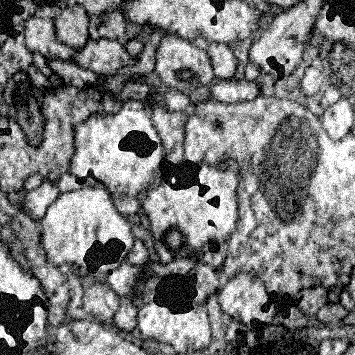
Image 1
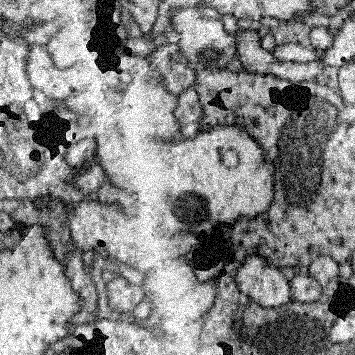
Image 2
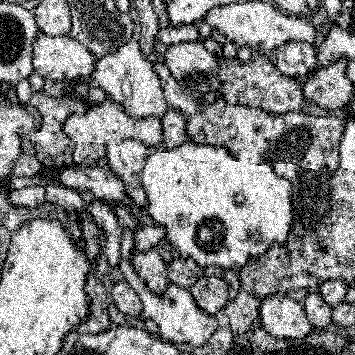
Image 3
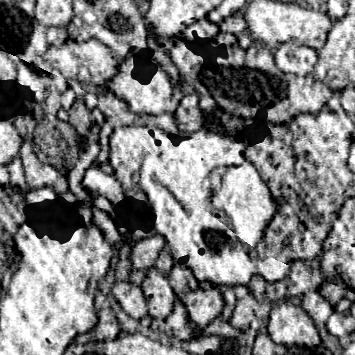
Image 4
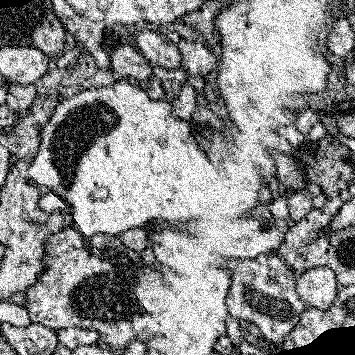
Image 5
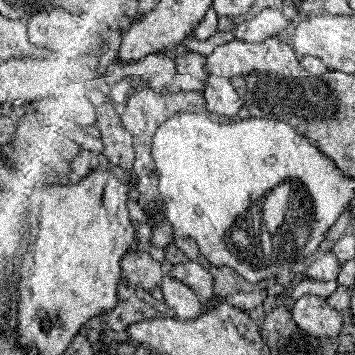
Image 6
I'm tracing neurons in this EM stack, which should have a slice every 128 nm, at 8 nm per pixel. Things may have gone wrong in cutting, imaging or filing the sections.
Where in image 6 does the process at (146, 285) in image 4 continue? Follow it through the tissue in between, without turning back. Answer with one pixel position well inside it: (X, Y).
(177, 295)

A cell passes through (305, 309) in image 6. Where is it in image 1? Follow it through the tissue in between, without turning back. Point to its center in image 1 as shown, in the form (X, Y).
(244, 298)

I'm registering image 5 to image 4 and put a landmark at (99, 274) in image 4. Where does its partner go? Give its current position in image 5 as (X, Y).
(234, 68)

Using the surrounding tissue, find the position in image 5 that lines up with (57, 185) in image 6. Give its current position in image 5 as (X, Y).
(301, 101)

